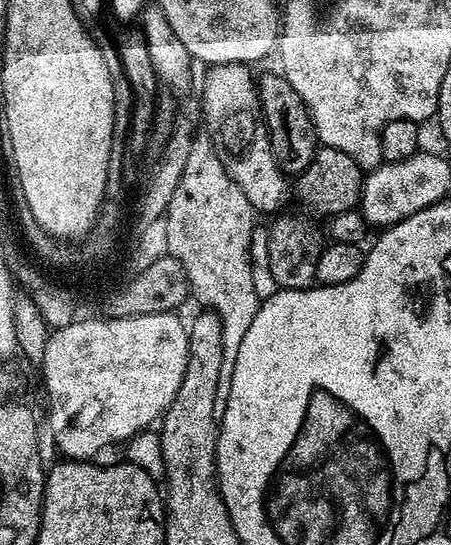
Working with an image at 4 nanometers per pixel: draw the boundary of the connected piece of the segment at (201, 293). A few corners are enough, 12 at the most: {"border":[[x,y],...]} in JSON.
{"border":[[208,129],[166,212],[167,254],[219,316],[226,414],[260,299],[257,216]]}

